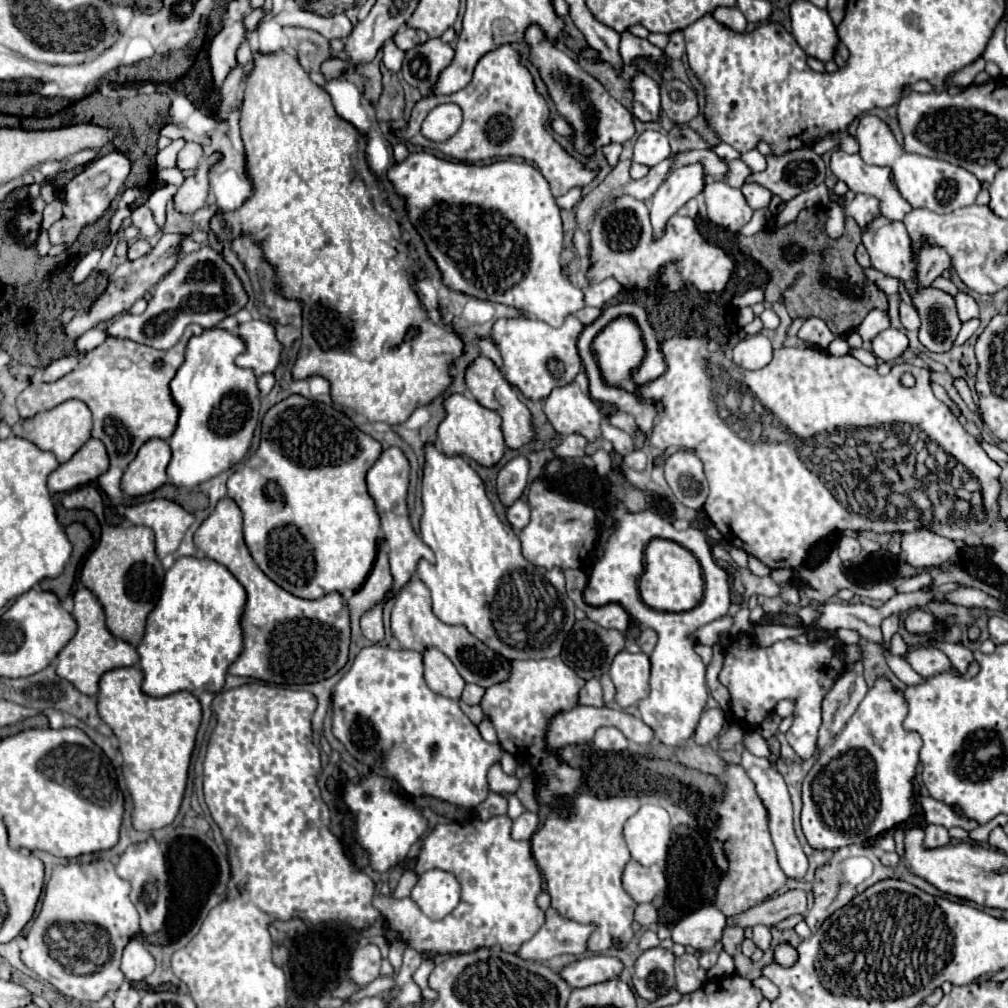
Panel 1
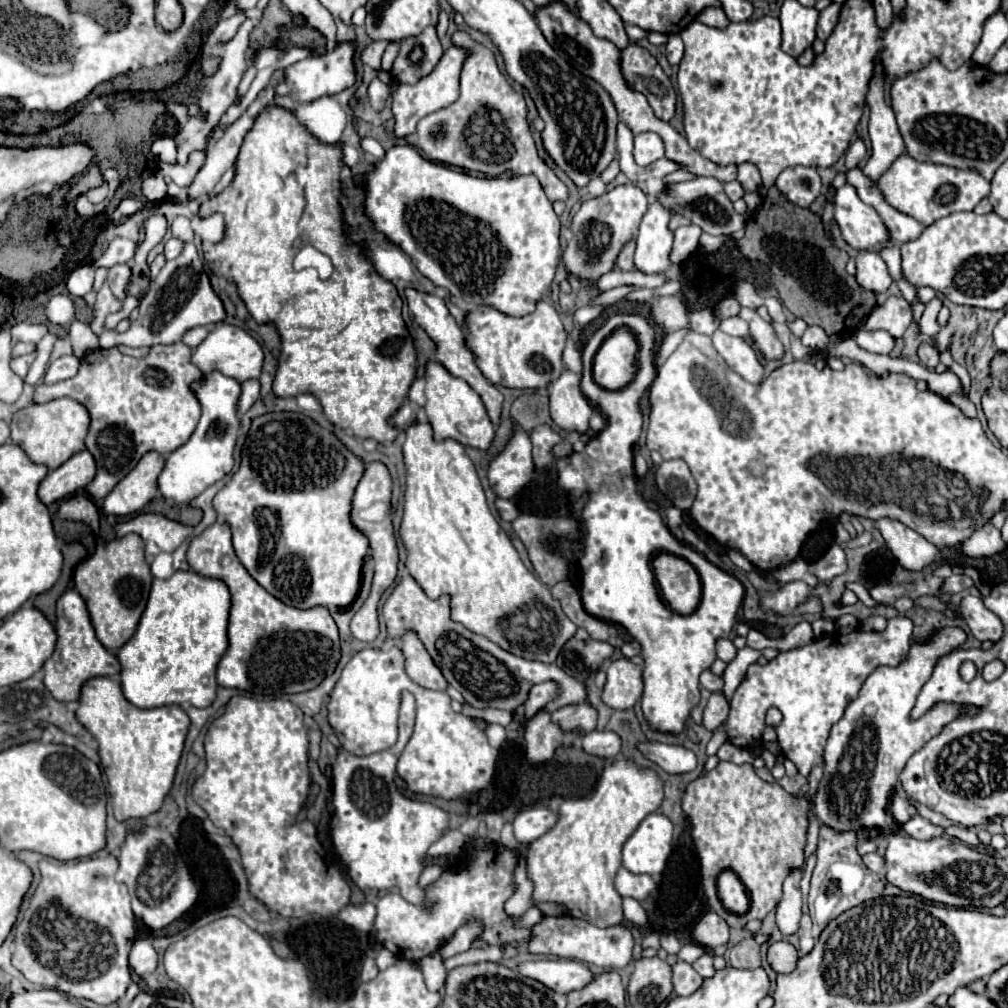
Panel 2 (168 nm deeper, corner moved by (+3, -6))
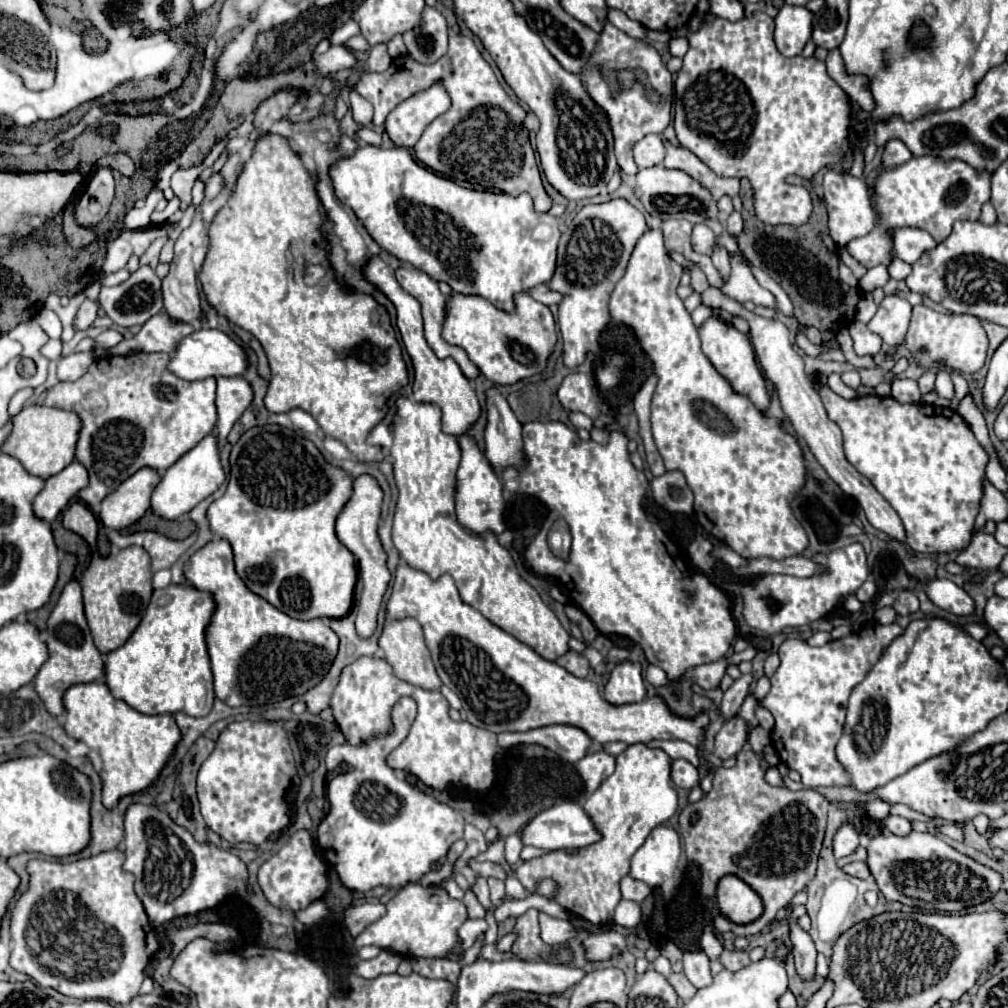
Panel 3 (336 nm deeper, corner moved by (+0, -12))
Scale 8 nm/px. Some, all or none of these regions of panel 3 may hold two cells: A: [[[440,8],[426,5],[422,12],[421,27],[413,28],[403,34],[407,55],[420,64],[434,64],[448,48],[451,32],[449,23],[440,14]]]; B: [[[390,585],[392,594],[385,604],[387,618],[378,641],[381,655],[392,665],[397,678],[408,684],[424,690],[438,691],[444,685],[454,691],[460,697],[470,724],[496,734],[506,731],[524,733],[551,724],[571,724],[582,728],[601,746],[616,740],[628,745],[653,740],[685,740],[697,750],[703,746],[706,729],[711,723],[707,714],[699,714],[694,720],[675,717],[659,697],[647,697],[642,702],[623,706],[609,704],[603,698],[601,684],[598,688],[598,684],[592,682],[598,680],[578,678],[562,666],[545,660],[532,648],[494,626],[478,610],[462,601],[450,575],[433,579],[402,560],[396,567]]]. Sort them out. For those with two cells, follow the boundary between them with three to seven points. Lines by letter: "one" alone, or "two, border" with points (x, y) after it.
A: one
B: two, border (387, 617), (413, 617), (420, 624), (425, 646), (435, 672), (443, 684)

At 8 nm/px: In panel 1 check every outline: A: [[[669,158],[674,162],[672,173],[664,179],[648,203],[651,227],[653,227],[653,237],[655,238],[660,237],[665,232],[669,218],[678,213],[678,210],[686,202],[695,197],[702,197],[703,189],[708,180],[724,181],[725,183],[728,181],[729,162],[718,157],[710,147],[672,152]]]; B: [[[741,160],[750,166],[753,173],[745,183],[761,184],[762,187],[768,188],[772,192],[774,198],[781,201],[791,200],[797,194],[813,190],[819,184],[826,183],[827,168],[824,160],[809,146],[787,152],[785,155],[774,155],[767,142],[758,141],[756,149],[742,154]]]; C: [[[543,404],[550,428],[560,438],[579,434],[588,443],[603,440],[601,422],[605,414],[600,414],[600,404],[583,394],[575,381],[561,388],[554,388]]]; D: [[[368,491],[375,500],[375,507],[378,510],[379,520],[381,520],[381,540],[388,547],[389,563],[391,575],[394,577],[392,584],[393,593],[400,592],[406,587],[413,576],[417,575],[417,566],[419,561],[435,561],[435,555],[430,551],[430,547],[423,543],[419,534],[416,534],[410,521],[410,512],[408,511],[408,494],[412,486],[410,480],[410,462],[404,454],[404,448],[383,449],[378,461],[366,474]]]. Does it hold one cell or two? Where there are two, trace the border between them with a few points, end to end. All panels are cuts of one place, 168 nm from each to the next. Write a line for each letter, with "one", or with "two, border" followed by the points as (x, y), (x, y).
A: two, border (673, 169), (679, 165), (698, 162), (704, 168), (708, 179)
B: two, border (756, 148), (765, 159), (766, 164), (762, 170), (753, 173)
C: one
D: one

